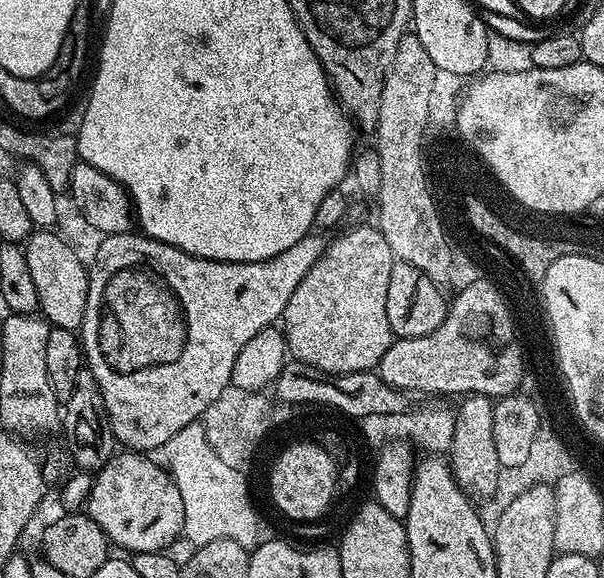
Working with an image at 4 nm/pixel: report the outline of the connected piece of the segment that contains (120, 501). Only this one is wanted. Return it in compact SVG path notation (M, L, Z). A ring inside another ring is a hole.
M140 451L117 452L116 456L111 457L101 467L92 482L86 512L94 519L94 523L98 523L98 527L102 527L102 531L113 546L121 545L122 548L128 549L129 554L167 550L168 544L176 536L179 538L184 531L182 495L178 491L172 475Z

